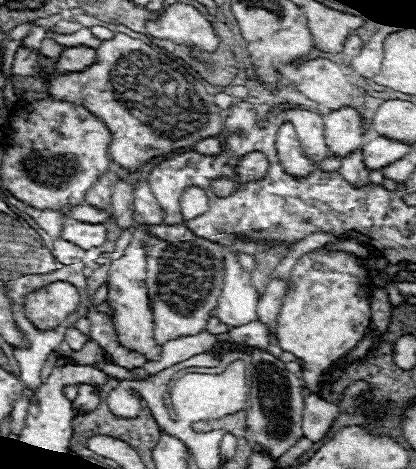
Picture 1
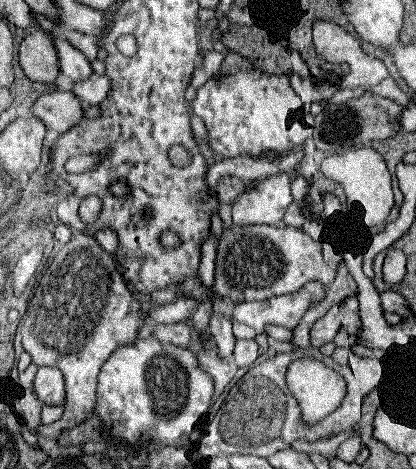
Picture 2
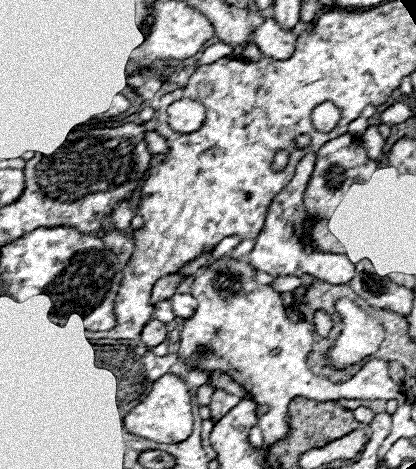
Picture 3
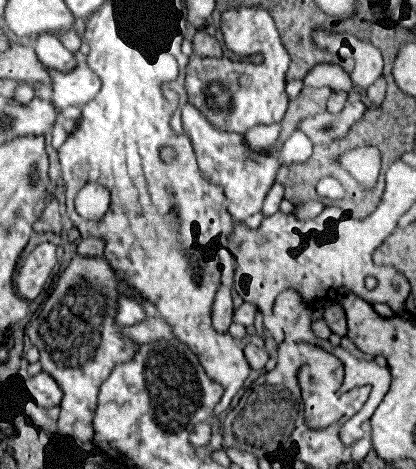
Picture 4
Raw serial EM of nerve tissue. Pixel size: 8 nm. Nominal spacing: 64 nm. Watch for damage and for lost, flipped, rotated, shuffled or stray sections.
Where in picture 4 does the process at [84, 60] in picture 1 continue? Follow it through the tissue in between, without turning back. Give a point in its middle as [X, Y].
[46, 391]

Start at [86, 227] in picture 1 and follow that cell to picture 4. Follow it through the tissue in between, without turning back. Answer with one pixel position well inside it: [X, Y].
[223, 307]

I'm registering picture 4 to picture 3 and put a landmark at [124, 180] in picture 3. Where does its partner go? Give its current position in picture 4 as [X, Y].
[111, 290]

